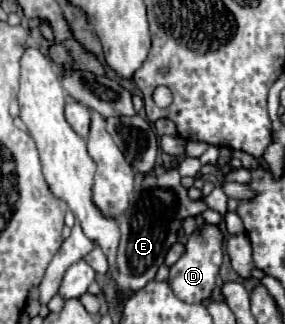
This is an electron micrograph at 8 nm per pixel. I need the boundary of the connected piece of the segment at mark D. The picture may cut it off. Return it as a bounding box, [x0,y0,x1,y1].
[168,222,224,302]

